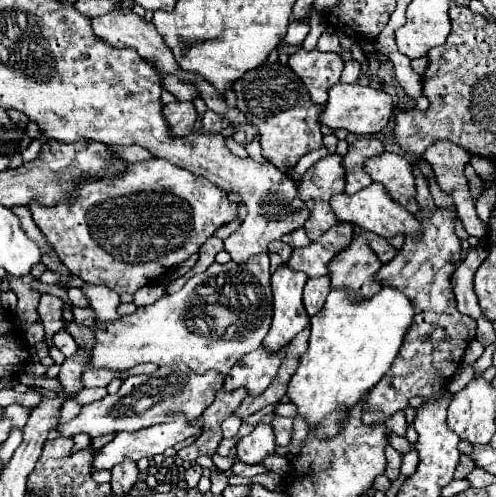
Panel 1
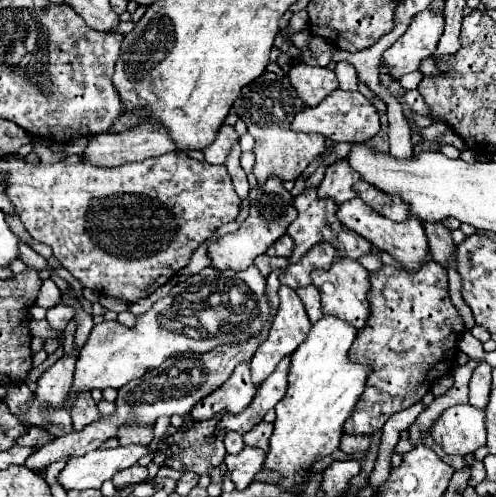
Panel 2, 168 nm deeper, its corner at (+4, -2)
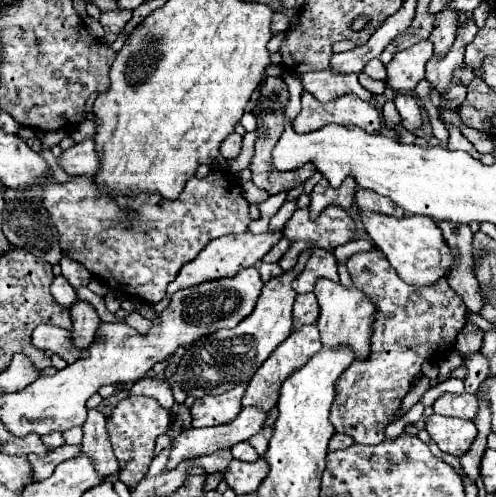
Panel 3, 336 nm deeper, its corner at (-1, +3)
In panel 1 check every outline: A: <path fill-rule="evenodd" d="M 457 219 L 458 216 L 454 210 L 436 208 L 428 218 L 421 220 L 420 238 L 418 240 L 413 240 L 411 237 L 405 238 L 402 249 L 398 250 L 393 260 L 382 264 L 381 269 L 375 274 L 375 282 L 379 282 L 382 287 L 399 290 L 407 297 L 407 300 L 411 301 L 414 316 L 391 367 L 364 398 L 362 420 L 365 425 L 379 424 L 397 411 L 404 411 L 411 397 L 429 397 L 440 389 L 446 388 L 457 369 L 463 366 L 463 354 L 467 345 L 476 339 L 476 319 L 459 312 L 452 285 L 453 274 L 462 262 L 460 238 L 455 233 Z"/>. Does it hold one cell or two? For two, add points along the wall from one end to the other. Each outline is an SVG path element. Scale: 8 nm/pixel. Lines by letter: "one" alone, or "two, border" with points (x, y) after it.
A: one

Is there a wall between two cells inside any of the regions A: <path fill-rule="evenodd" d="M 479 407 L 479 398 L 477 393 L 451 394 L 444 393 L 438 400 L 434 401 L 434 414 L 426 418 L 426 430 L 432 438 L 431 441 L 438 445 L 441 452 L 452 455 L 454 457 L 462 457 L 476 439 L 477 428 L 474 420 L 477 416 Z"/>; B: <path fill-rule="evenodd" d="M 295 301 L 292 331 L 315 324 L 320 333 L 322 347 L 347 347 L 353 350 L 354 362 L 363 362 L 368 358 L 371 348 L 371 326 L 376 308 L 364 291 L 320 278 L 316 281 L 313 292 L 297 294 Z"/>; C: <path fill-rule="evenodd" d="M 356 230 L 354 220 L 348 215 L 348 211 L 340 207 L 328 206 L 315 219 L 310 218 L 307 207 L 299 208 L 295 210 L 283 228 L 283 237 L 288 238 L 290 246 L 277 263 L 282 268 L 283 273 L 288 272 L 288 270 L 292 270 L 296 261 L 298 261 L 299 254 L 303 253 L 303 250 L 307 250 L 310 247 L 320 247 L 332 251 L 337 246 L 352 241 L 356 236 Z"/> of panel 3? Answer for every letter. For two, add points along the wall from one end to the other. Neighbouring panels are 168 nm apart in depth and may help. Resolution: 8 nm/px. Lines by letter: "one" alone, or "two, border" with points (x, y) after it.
A: two, border (434, 413), (457, 416), (472, 421)
B: two, border (313, 291), (319, 307), (315, 323)
C: one

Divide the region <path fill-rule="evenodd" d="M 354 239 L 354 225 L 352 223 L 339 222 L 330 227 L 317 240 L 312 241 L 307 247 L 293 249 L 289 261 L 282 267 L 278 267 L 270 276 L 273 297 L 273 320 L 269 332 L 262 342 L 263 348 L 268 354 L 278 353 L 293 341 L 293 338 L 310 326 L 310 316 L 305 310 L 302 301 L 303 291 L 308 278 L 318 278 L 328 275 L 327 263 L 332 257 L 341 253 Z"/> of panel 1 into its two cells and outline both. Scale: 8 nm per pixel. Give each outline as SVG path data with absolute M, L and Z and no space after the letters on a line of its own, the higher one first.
M339 222L307 247L293 249L286 265L293 271L306 273L307 278L328 275L328 261L351 244L352 239L354 225Z
M284 264L278 267L275 273L270 276L273 297L273 320L269 332L262 342L263 348L268 354L278 353L293 341L293 338L310 326L310 316L305 310L302 301L303 291L307 284L308 278L306 273L296 272Z

